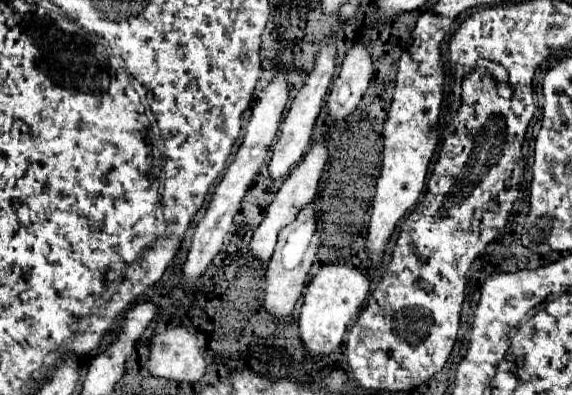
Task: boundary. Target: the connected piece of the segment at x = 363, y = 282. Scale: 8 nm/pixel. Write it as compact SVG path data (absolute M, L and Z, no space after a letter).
M329 263L321 267L305 291L299 315L299 335L305 353L311 357L319 357L323 353L329 355L337 351L349 321L353 319L353 315L357 313L367 295L369 295L369 279L363 275L363 271L353 267L351 263Z

